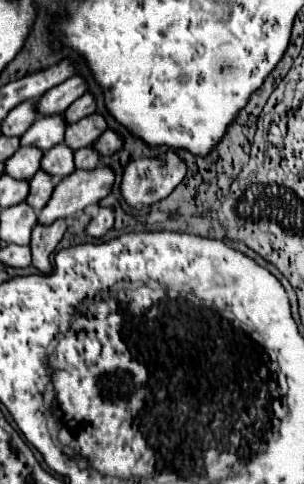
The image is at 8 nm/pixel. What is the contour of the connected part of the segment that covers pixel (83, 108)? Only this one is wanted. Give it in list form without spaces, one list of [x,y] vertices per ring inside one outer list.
[[[87,93],[67,107],[67,111],[63,113],[63,119],[65,119],[65,123],[71,125],[71,123],[75,123],[75,121],[79,121],[91,113],[95,113],[95,99],[91,93]]]

